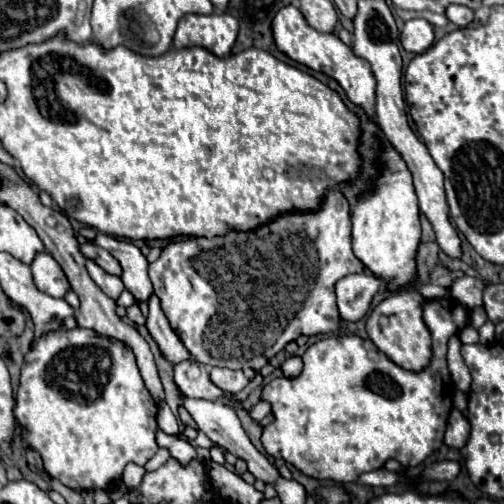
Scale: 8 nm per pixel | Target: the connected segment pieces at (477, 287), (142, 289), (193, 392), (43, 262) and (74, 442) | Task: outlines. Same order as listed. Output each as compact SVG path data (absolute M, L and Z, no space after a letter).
M463 276L459 280L453 282L451 286L451 296L463 304L465 308L477 308L483 306L483 290L485 284L481 284L479 278L471 278L471 276Z
M97 232L97 236L89 242L99 246L99 248L105 248L113 258L117 258L117 262L123 268L121 280L123 280L125 288L135 296L137 302L139 300L149 300L149 296L153 292L151 280L147 276L149 262L135 244L125 242L125 240L117 240L117 238L101 234L101 232Z
M183 360L175 364L173 382L177 388L191 398L205 398L205 400L219 400L223 392L209 380L205 368L201 368L195 360Z
M47 252L39 254L33 260L31 272L33 272L33 282L35 282L37 290L41 290L53 298L63 298L65 292L69 290L67 278L63 276L63 270L59 268L59 264L55 264L53 256Z
M89 328L47 332L25 354L15 416L23 428L23 442L41 454L45 470L77 492L111 488L111 480L121 478L127 462L143 466L159 450L155 442L157 404L143 384L133 350Z

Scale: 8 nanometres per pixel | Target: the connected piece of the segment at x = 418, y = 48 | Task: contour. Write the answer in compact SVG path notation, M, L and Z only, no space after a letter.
M419 18L409 20L405 22L405 28L401 30L401 46L413 54L421 54L427 48L431 48L433 40L435 40L433 28L427 20L419 20Z

